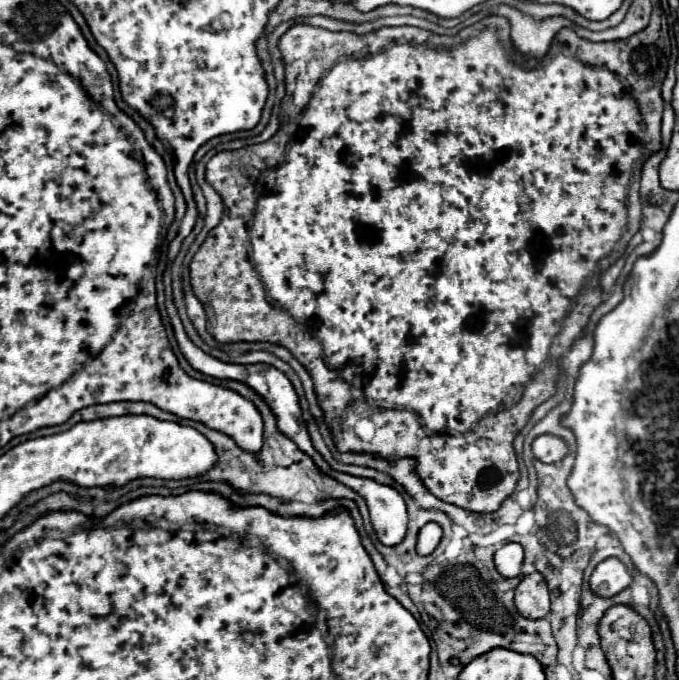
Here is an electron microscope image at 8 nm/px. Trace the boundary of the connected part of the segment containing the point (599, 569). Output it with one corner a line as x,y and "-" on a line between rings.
608,558
600,562
590,576
590,590
600,598
612,598
624,588
628,588
630,584
632,578
626,566
616,558

